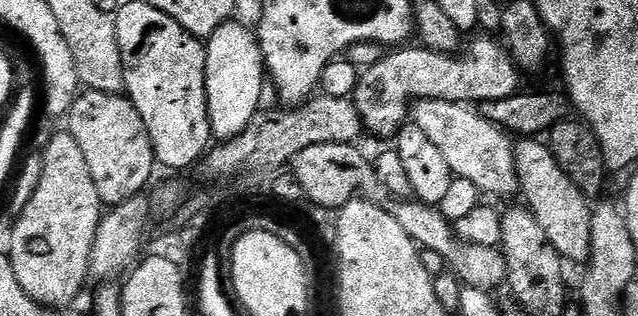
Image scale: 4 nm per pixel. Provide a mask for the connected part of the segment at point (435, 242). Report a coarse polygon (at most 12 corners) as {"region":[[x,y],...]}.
{"region":[[416,199],[388,211],[419,249],[444,258],[468,288],[507,283],[500,247],[459,238],[437,207]]}

